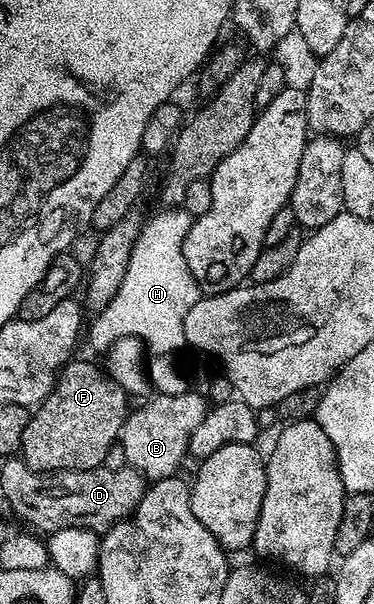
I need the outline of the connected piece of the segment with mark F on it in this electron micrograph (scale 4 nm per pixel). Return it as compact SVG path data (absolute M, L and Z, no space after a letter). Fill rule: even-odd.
M70 360L61 367L53 390L43 399L41 405L30 413L27 428L23 428L20 457L33 470L50 472L60 470L85 470L104 467L108 456L118 445L121 429L131 411L128 408L129 395L100 365L93 362Z

